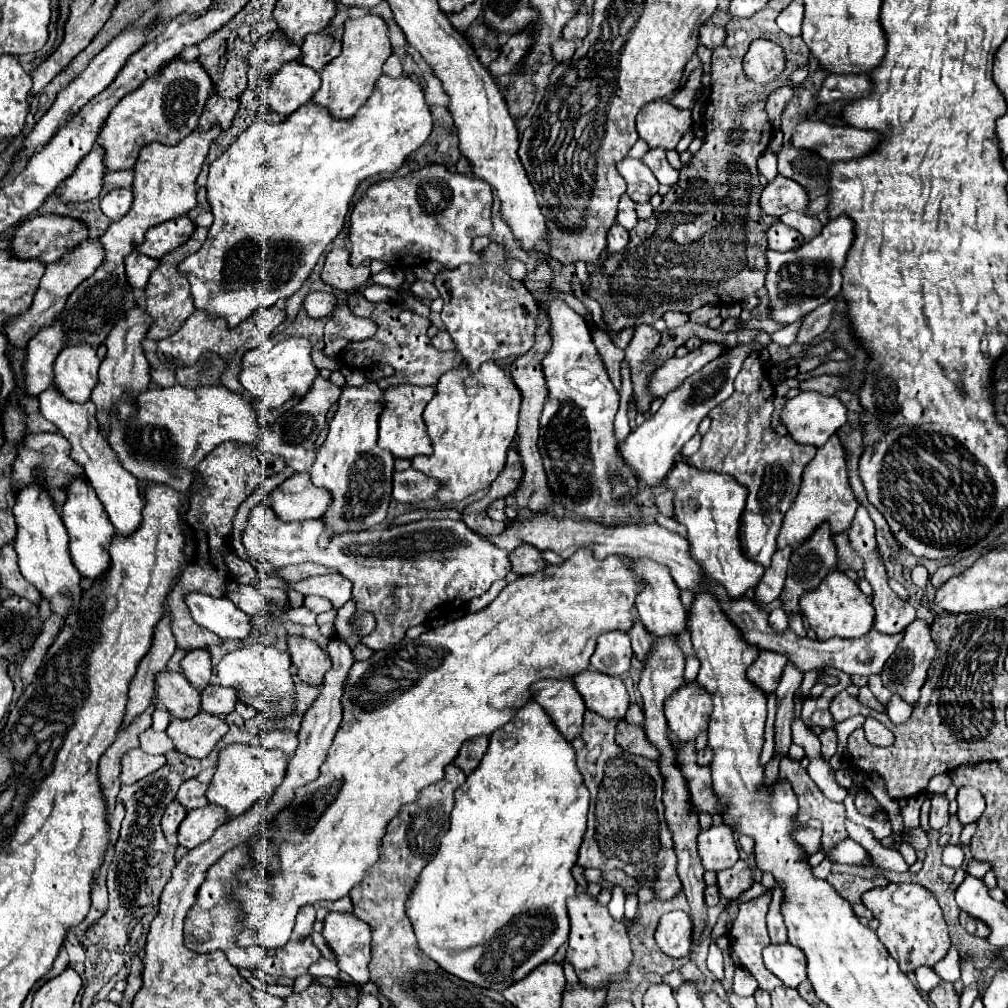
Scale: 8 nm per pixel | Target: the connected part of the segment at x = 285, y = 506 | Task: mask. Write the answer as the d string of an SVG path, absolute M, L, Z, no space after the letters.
M299 472L279 484L267 498L267 504L271 504L281 520L309 520L323 516L329 504L329 492L315 488L307 472Z

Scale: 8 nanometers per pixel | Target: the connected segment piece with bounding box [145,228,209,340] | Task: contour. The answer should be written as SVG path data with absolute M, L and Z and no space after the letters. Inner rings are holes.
M197 228L185 244L171 250L169 254L165 254L159 260L159 266L151 272L149 282L145 286L145 310L151 316L151 324L149 324L149 330L147 330L149 340L163 340L163 338L175 334L183 326L183 322L193 314L195 308L191 304L191 294L189 294L189 288L187 288L187 280L183 280L183 276L179 276L177 264L183 262L187 256L191 256L193 252L197 252L203 246L203 242L207 238L207 232L209 232L207 228Z

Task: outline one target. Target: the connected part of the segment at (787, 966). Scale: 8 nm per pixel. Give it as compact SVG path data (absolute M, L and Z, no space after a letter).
M769 944L763 950L765 966L773 972L785 986L797 988L807 978L807 958L799 952L797 946L785 944Z

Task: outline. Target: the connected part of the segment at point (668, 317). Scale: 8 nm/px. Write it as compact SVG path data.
M665 312L663 314L663 320L665 320L665 324L669 326L669 328L675 328L675 326L681 326L681 324L685 324L689 318L681 312Z

